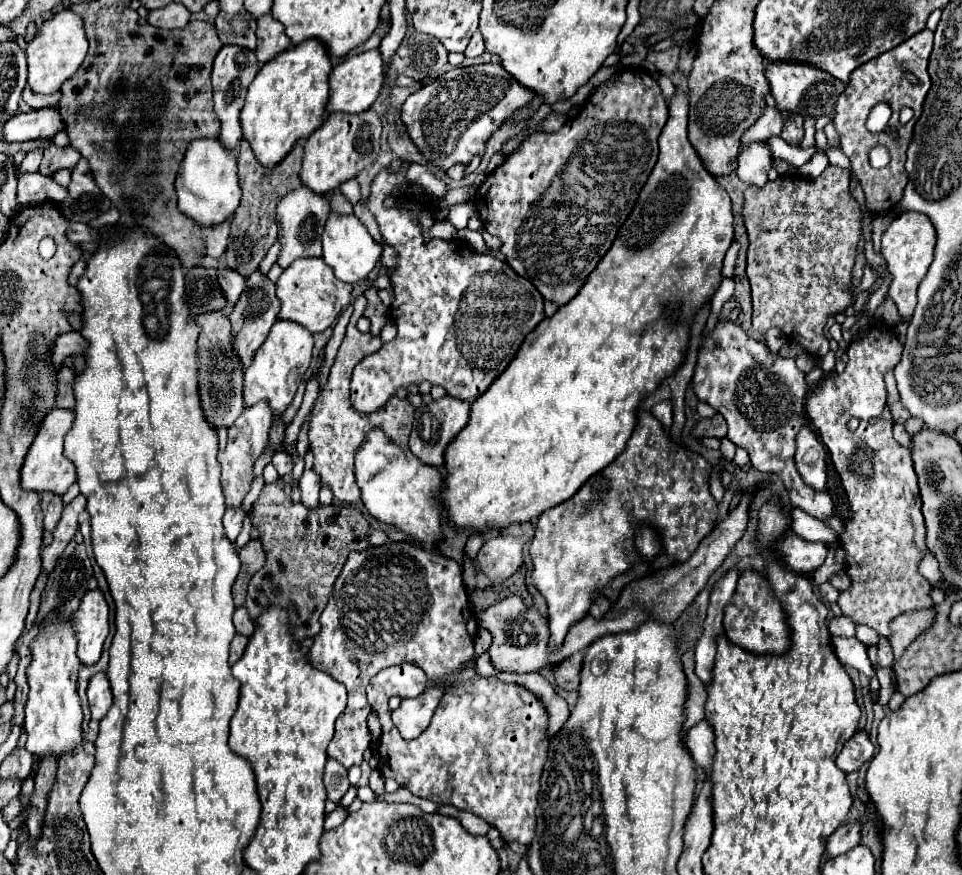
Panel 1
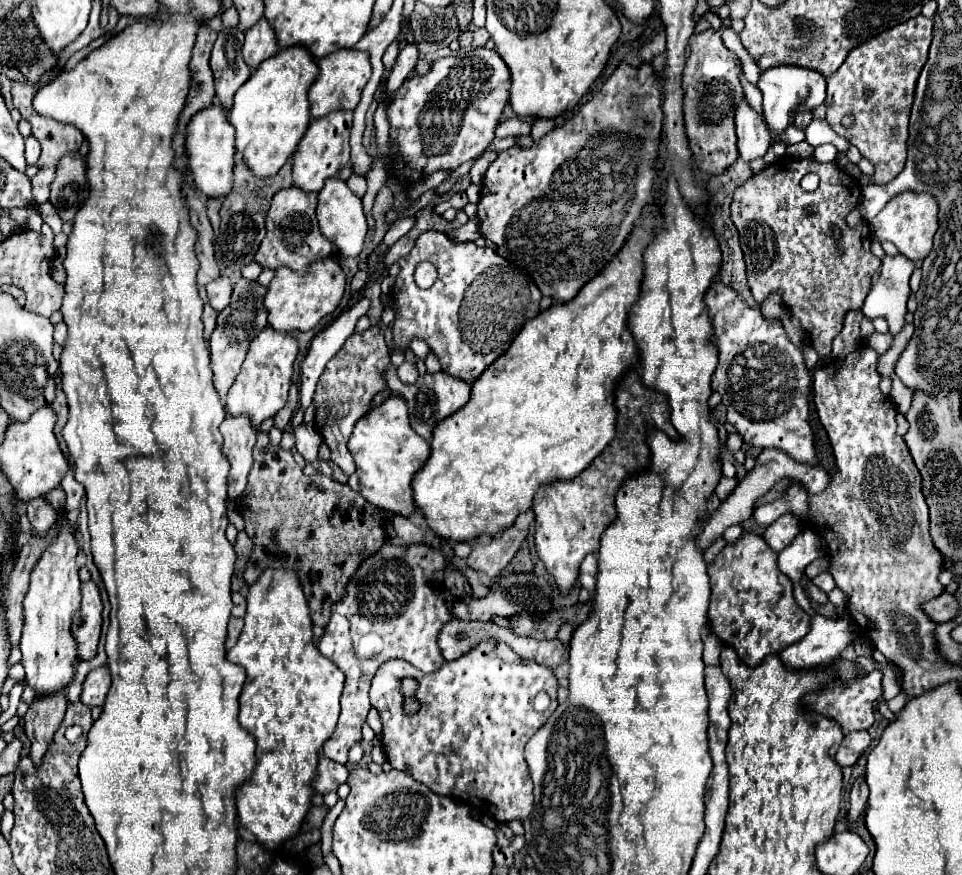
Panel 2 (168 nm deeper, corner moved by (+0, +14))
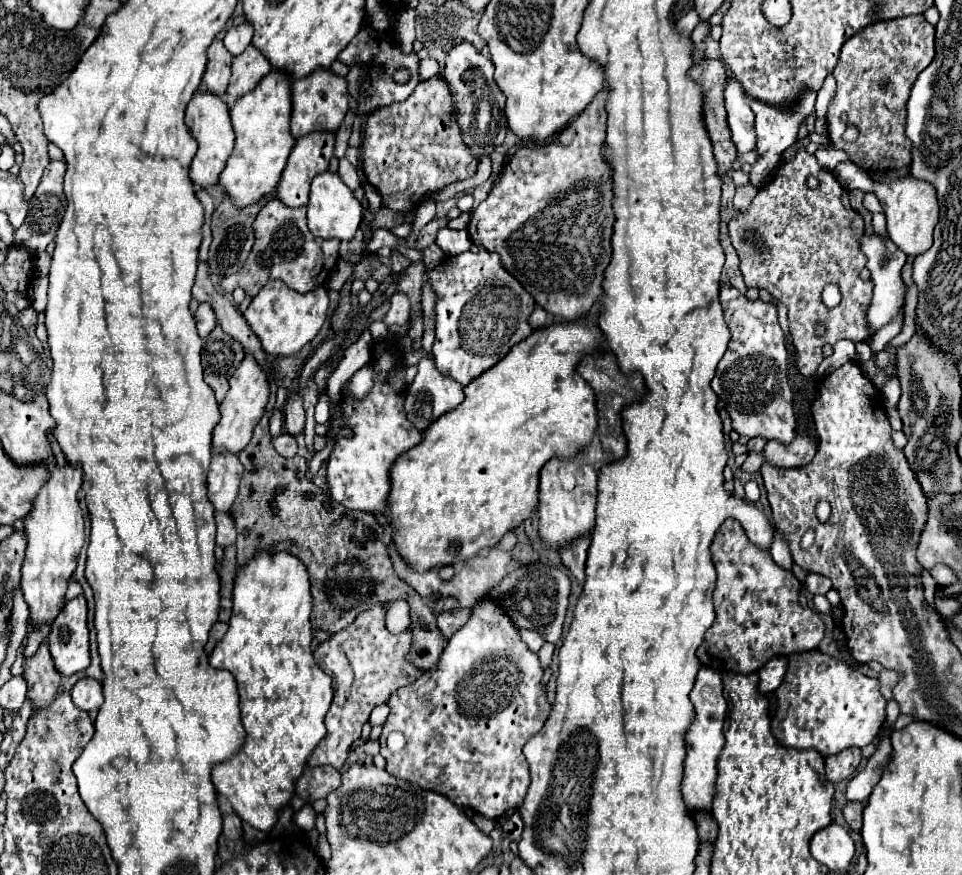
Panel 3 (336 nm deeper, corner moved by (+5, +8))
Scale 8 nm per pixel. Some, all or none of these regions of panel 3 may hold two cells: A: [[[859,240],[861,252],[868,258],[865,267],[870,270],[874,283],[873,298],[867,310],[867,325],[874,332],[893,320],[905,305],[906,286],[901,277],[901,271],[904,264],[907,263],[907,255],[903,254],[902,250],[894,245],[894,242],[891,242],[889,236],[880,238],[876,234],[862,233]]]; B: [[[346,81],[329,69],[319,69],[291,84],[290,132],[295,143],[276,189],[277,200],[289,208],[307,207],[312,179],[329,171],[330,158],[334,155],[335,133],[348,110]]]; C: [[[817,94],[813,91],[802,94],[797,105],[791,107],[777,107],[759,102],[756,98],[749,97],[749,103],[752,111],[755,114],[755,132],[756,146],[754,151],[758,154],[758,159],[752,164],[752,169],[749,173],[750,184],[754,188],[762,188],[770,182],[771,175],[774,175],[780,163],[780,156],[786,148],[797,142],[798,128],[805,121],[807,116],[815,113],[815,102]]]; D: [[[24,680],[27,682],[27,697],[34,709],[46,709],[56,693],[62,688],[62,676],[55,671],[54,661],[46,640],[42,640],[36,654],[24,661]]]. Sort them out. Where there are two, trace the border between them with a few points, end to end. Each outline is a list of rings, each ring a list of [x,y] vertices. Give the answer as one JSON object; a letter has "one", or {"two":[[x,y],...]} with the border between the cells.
{"A":"one","B":{"two":[[334,133],[324,130],[314,131],[295,139]]},"C":"one","D":"one"}

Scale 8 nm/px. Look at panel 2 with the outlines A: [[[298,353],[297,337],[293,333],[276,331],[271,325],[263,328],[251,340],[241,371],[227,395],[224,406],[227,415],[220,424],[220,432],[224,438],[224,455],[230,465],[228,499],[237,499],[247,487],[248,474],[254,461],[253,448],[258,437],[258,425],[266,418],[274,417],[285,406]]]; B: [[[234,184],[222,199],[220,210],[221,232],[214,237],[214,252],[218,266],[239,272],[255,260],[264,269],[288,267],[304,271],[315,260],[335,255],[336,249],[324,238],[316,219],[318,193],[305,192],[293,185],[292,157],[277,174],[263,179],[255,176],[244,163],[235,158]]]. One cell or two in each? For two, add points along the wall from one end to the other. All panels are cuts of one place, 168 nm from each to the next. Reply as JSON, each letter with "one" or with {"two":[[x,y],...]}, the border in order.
{"A":{"two":[[227,414],[245,413],[249,416],[250,421],[257,426]]},"B":{"two":[[292,185],[283,187],[272,197],[265,219],[266,232],[253,256],[254,259]]}}

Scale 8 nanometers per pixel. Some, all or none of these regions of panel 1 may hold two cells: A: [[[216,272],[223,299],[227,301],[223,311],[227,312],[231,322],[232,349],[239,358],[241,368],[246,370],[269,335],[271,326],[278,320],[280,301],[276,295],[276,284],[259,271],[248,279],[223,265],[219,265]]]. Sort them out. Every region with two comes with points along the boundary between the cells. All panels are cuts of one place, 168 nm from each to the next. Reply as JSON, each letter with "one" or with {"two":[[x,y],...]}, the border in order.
{"A":{"two":[[246,279],[240,296],[233,307],[227,312]]}}

